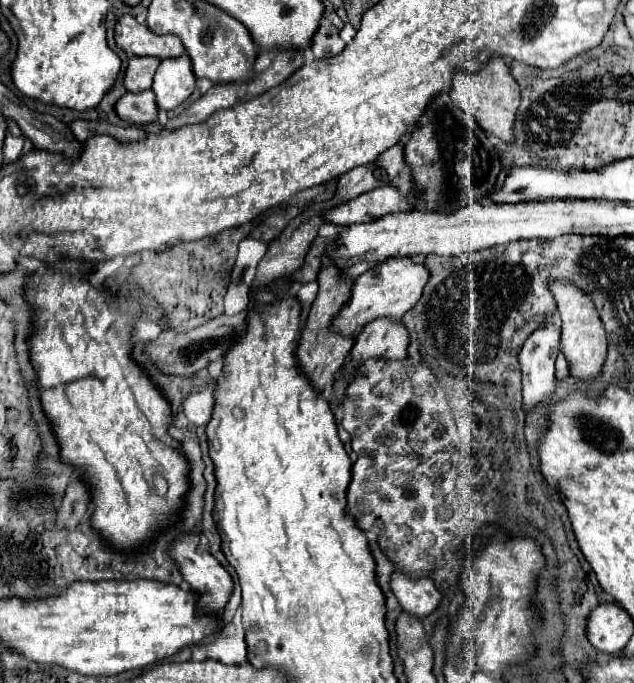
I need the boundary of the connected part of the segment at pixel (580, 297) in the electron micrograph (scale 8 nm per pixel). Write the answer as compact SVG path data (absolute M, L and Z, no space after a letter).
M552 281L550 289L552 289L554 299L558 303L558 313L562 317L562 353L564 353L568 365L570 365L572 377L596 379L602 373L606 353L608 353L606 331L604 331L604 325L602 325L602 321L598 317L596 307L588 299L588 295L582 293L572 283Z

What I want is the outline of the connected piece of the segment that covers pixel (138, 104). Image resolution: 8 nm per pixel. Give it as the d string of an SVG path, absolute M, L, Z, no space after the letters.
M152 91L142 93L126 93L116 103L116 113L120 119L128 121L130 125L146 125L158 119L158 105L154 101Z

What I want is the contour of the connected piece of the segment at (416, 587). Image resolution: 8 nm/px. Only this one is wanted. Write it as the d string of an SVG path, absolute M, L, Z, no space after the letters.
M394 571L390 575L390 589L402 605L402 609L416 617L432 613L442 599L440 591L434 587L434 581L430 577L414 579L408 577L404 571Z

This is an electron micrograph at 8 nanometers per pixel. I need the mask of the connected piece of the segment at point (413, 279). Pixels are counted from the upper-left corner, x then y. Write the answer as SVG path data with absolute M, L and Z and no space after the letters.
M396 257L388 259L386 263L378 263L354 281L350 301L332 319L332 331L338 331L344 337L356 337L368 321L374 321L378 317L402 319L402 315L418 303L426 281L428 269L424 265L412 263L408 257Z

